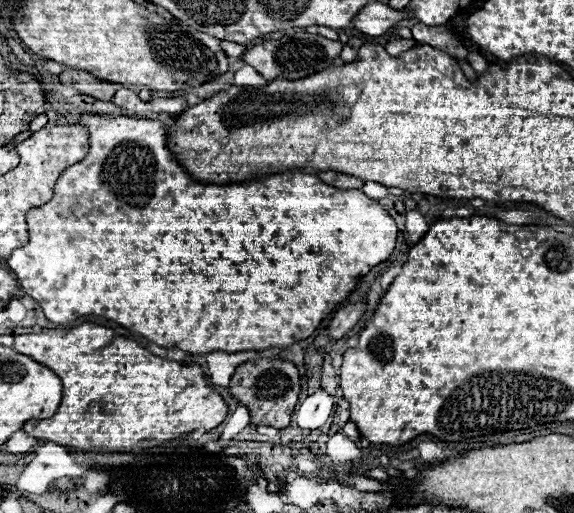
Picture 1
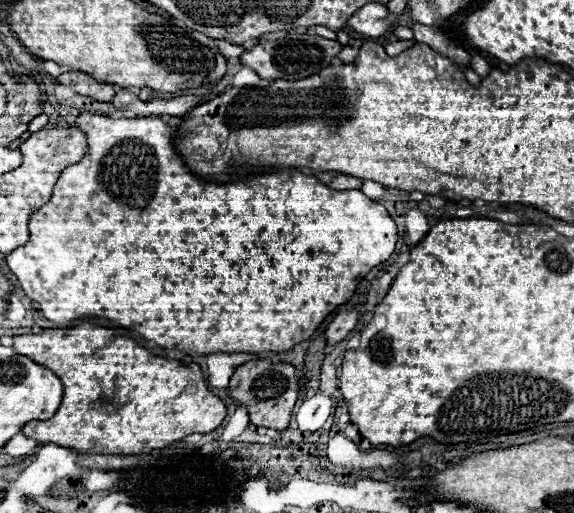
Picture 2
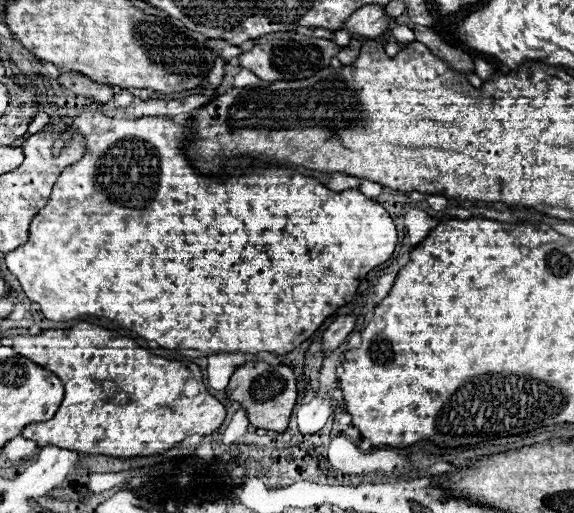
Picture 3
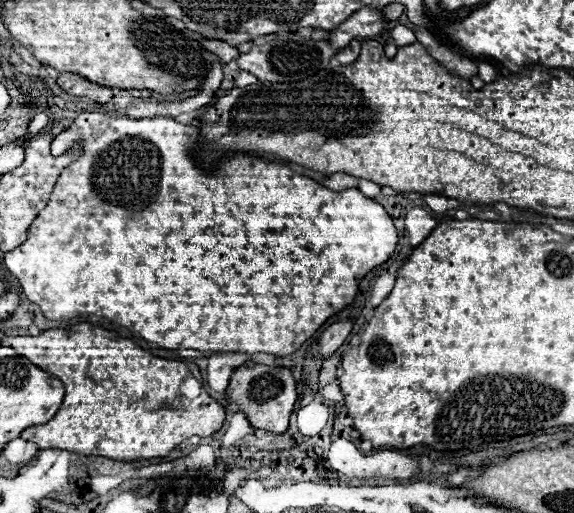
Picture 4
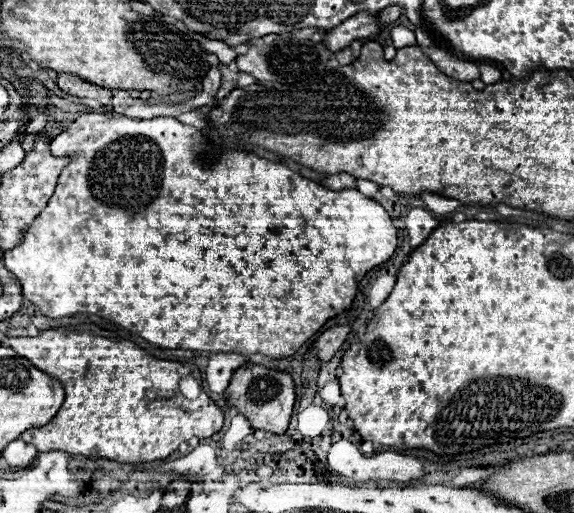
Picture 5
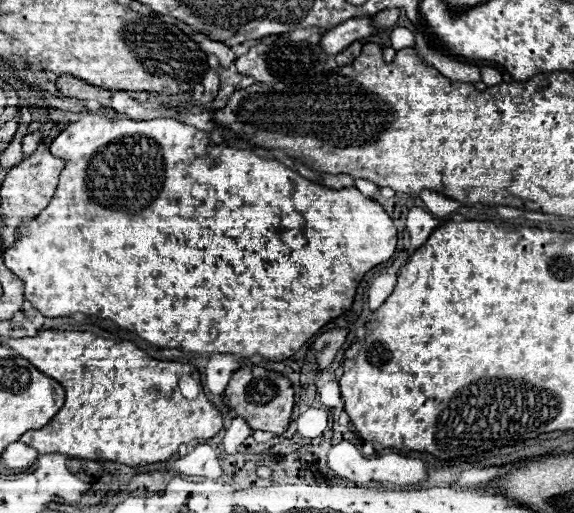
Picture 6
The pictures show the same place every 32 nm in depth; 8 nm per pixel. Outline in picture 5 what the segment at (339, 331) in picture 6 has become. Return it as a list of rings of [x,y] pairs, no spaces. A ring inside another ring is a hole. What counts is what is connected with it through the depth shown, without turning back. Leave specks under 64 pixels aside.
[[[346,324],[346,326],[332,326],[318,336],[316,348],[318,348],[318,358],[322,364],[326,364],[336,354],[336,350],[348,338],[348,332],[350,332],[350,326]]]

